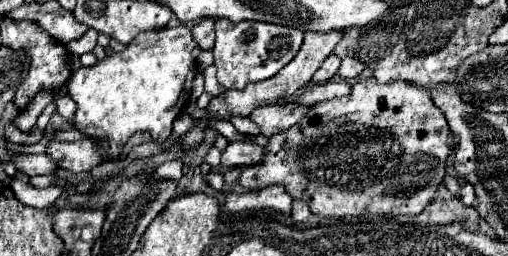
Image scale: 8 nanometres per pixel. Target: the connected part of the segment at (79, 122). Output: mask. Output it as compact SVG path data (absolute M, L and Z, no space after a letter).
M178 25L174 29L164 27L160 31L144 31L140 33L126 51L108 55L104 61L98 61L94 67L80 67L72 77L70 77L70 97L76 101L76 115L74 115L74 127L92 137L98 143L108 143L106 155L110 157L108 161L114 161L122 155L126 141L138 133L138 131L148 131L154 141L166 141L172 133L172 123L174 119L186 109L190 101L190 91L192 91L192 81L196 75L196 63L192 59L192 49L194 49L194 39L192 31L188 25Z

